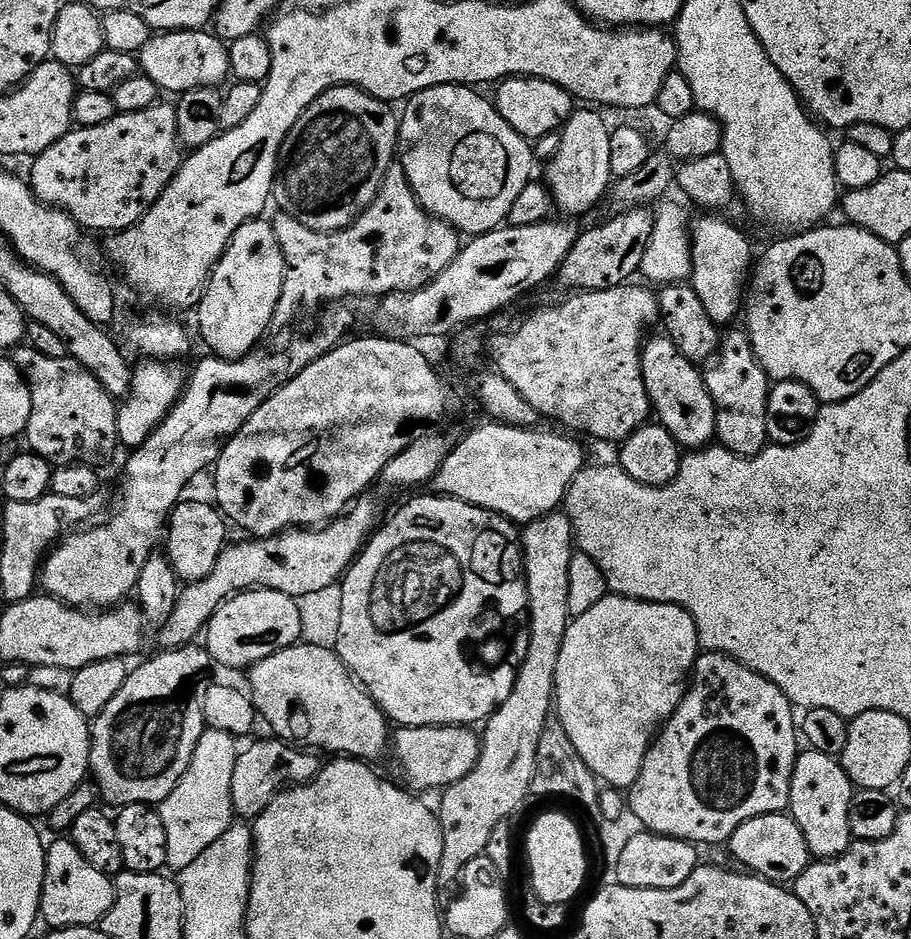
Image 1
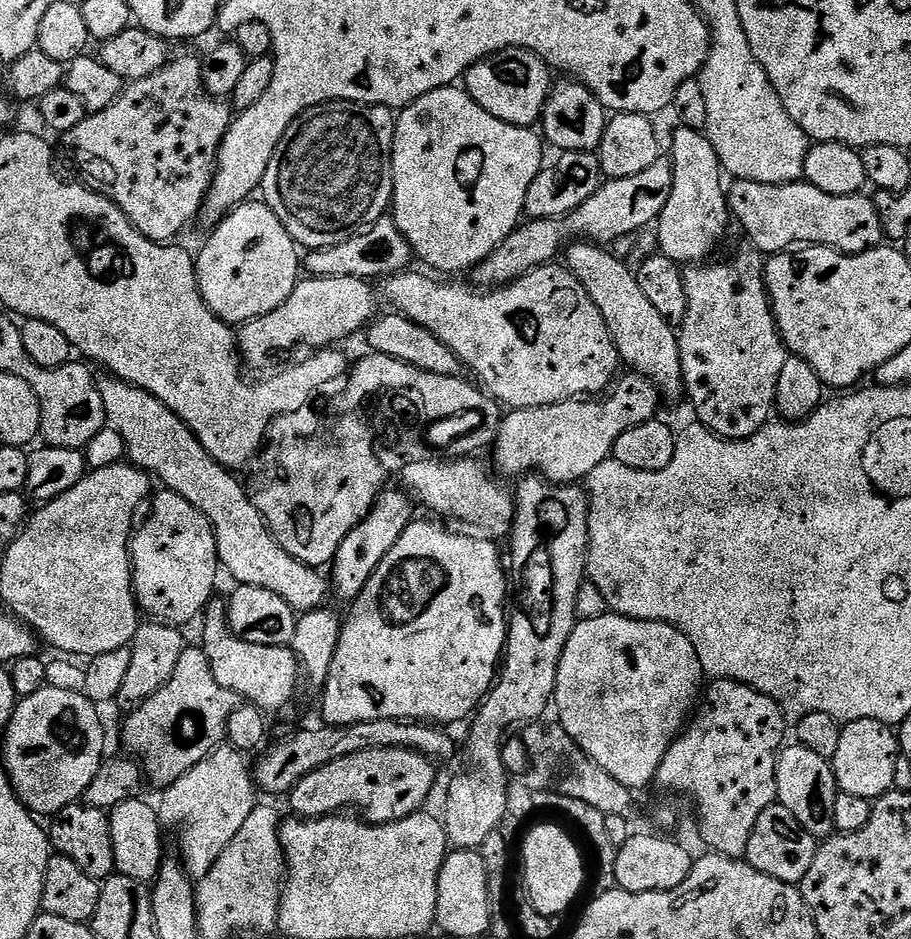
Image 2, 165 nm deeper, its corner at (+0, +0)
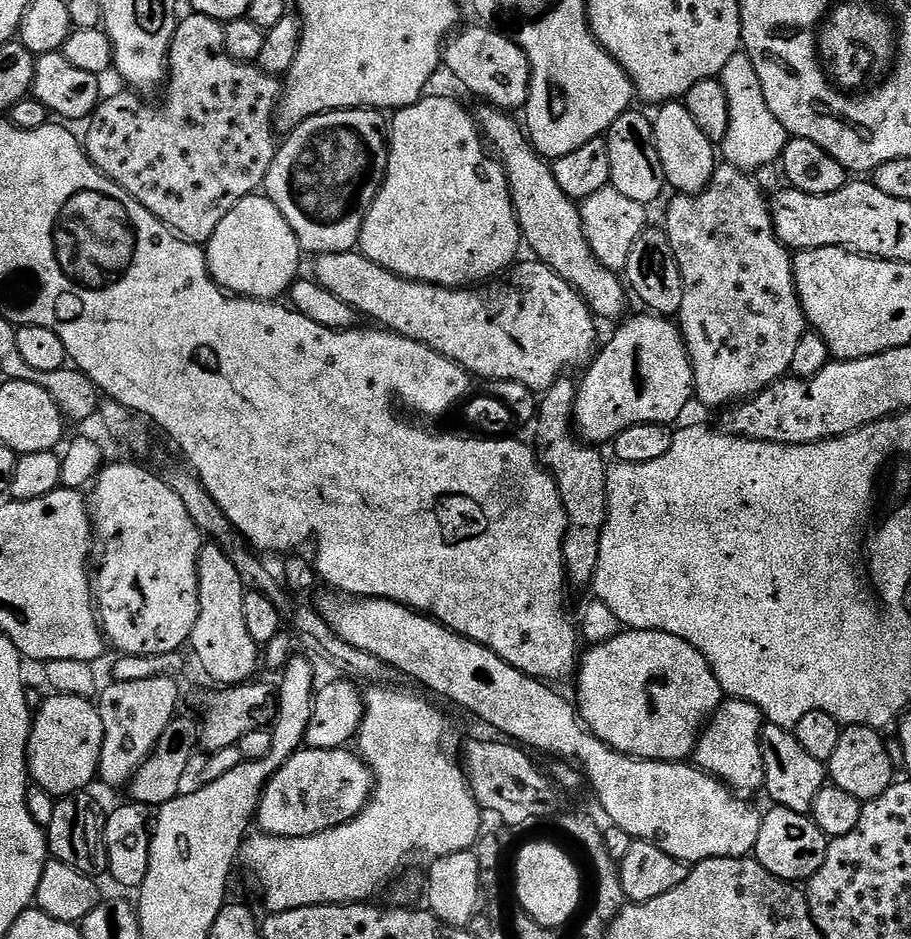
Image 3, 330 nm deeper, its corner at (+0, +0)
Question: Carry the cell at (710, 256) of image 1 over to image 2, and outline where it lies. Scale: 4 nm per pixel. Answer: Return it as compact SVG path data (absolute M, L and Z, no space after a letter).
M677 127L672 138L672 188L670 198L656 223L656 244L661 255L682 266L707 261L723 240L731 223L730 200L722 184L724 171L720 159L705 133L699 129Z

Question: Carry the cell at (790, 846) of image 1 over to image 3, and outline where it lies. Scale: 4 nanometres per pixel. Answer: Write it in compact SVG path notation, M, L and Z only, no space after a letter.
M779 806L769 809L768 813L763 813L760 822L758 842L754 849L755 860L779 880L806 882L818 871L822 862L826 862L829 836L812 821L811 815L803 816Z

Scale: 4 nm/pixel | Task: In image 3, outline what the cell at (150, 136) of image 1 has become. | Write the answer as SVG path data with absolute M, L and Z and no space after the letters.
M192 12L188 17L181 19L176 25L176 33L172 39L172 45L168 51L168 74L166 77L166 91L163 93L164 105L161 108L155 108L152 104L147 104L143 95L137 94L132 90L123 90L117 96L101 99L96 106L96 111L90 117L88 128L88 140L86 136L86 151L88 156L94 162L94 166L102 174L109 176L126 194L130 194L154 218L158 218L167 228L171 228L178 236L185 240L192 241L193 244L201 246L207 245L208 239L218 230L218 222L238 206L247 196L259 193L264 186L264 179L270 170L270 166L276 157L278 147L278 133L276 131L276 107L280 104L282 95L282 84L275 76L268 76L255 63L247 60L236 60L229 54L226 48L226 34L224 33L224 24L214 18L206 18L202 14Z

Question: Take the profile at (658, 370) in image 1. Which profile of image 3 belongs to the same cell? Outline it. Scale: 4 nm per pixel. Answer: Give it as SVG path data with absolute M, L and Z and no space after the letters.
M484 106L481 109L481 112L475 113L476 123L491 155L504 166L516 221L520 223L520 235L527 251L529 248L532 251L529 253L535 259L571 284L588 303L593 316L601 321L619 321L625 315L624 307L630 301L625 281L617 273L602 266L600 259L592 253L577 201L570 199L562 186L558 186L552 173L552 164L533 148L521 121L519 124L512 117L515 115L503 108Z

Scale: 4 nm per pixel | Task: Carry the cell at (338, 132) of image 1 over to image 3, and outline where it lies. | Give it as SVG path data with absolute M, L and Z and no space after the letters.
M339 108L323 112L301 122L283 137L276 157L264 179L263 191L278 206L282 218L290 222L290 230L298 238L305 253L325 256L335 252L351 252L359 245L362 222L368 207L384 185L388 169L390 124L385 113L375 108Z

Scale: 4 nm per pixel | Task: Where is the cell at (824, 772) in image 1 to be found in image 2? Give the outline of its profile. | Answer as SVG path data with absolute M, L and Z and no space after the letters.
M792 742L776 757L776 799L802 822L811 836L827 838L836 832L834 802L837 795L832 761L822 758L822 754L814 754L814 750L806 750L806 746Z

